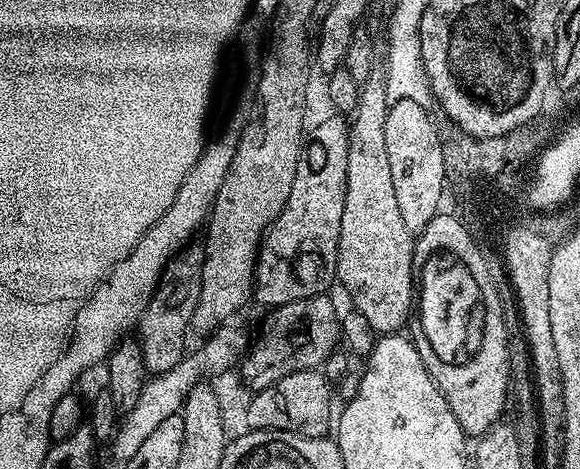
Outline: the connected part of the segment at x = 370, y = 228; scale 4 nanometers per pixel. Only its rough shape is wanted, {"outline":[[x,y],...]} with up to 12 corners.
{"outline":[[372,70],[349,123],[337,283],[377,333],[413,315],[413,232]]}

